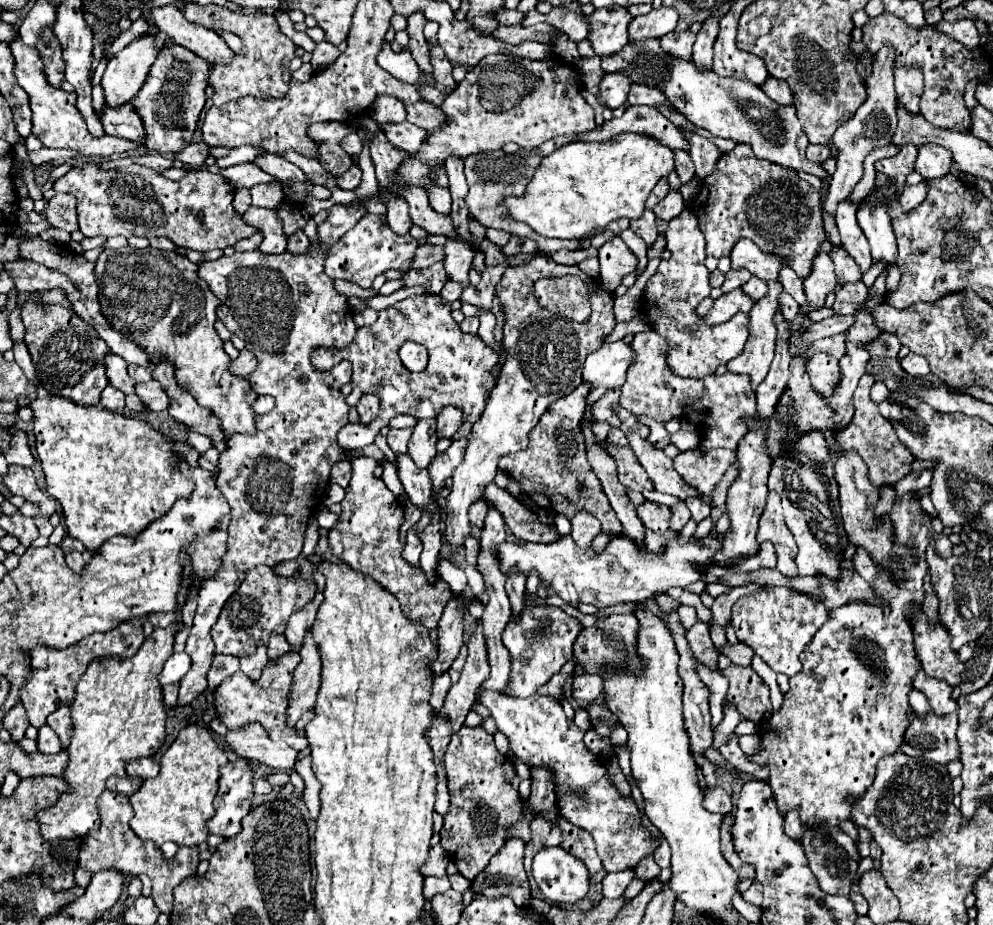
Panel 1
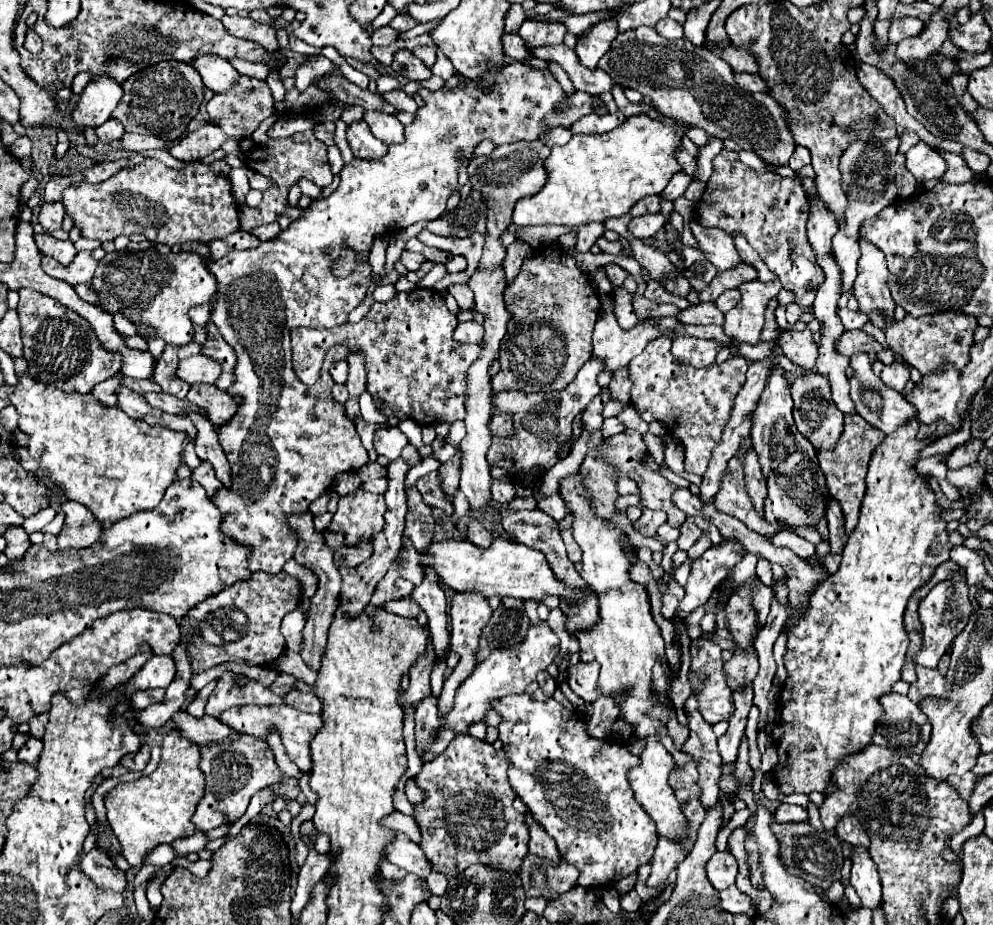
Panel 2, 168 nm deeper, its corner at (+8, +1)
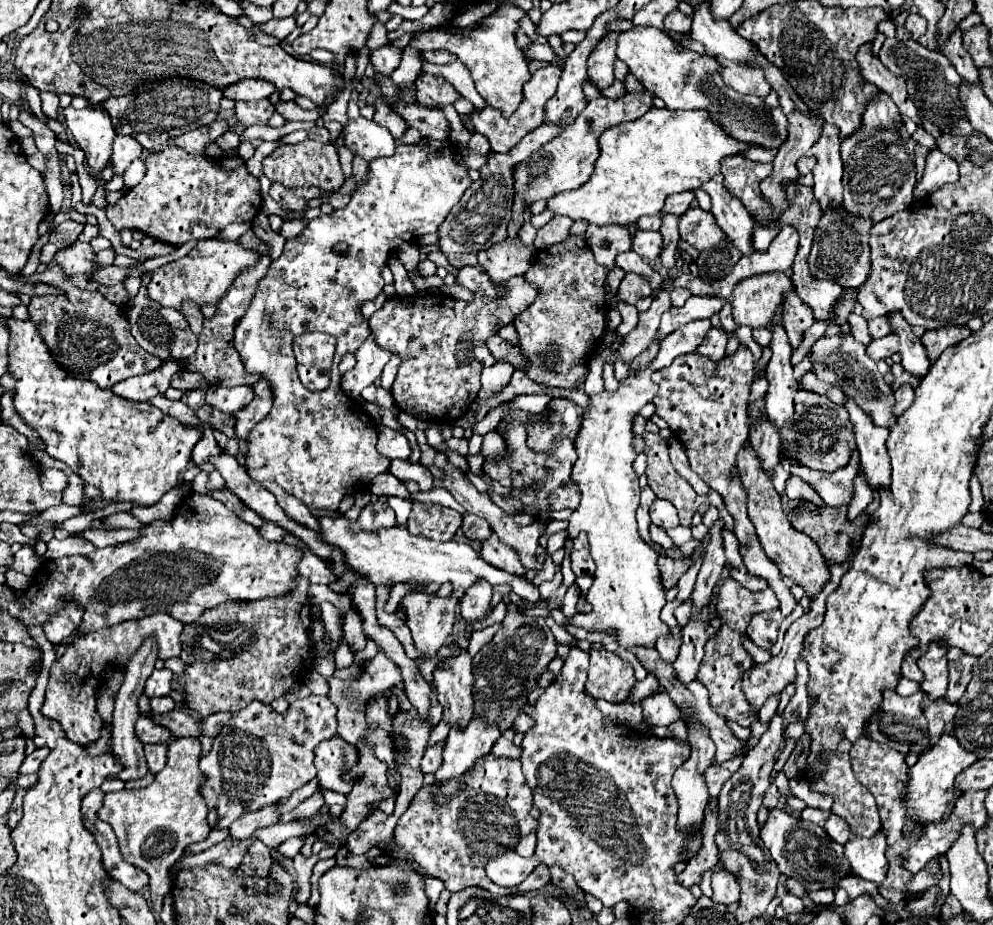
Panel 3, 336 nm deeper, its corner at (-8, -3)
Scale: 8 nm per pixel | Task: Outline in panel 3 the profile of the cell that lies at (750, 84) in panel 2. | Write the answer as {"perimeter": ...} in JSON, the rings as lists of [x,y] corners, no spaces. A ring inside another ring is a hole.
{"perimeter":[[[716,57],[716,61],[720,63],[720,75],[722,81],[738,91],[738,93],[750,93],[756,97],[766,97],[770,93],[770,83],[764,79],[764,71],[762,67],[748,67],[748,65],[740,65],[734,61],[728,61],[724,57]]]}

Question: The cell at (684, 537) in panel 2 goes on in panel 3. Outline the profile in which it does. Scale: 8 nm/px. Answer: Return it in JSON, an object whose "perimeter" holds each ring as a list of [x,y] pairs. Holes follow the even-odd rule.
{"perimeter":[[[698,551],[692,555],[692,557],[688,557],[688,559],[666,559],[666,557],[660,557],[658,559],[658,569],[660,569],[660,579],[662,579],[662,585],[664,585],[664,589],[668,591],[668,589],[672,589],[672,587],[676,587],[676,583],[678,583],[678,579],[680,579],[680,575],[688,569],[688,563],[690,563],[690,559],[694,559],[696,555],[700,555]]]}

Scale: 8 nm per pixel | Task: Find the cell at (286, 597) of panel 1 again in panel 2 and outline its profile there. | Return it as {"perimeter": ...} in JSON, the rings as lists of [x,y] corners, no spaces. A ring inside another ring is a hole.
{"perimeter":[[[280,571],[278,575],[272,575],[268,579],[258,579],[258,575],[252,575],[248,581],[236,581],[232,587],[226,587],[218,595],[212,595],[204,603],[196,605],[180,621],[182,639],[188,641],[188,655],[194,663],[194,673],[206,671],[226,661],[246,659],[250,661],[250,665],[266,665],[276,659],[276,655],[284,651],[280,623],[288,611],[300,605],[300,599],[302,583],[296,577]],[[236,611],[242,611],[244,617],[232,617],[236,615]],[[206,629],[214,629],[222,637],[222,643],[208,643],[204,639]]]}

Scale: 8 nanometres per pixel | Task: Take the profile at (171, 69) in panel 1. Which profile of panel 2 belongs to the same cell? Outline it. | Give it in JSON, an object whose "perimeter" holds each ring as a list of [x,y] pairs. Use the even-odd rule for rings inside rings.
{"perimeter":[[[160,61],[156,65],[138,71],[136,75],[124,81],[126,95],[112,113],[114,119],[120,119],[128,133],[156,135],[164,141],[176,141],[186,133],[186,127],[192,117],[196,117],[198,107],[204,101],[204,83],[196,69],[190,63],[180,61]]]}

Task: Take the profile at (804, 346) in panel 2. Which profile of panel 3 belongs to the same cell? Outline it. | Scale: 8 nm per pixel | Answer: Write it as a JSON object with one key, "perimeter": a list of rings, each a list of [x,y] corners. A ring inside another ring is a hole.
{"perimeter":[[[792,291],[784,293],[782,299],[782,325],[788,333],[790,345],[796,347],[802,341],[802,333],[814,323],[814,315],[812,309],[802,303],[802,299]]]}

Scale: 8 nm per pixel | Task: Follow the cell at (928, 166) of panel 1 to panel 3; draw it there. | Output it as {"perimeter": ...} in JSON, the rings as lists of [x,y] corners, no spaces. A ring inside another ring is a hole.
{"perimeter":[[[932,149],[928,159],[926,159],[926,169],[922,179],[914,187],[914,199],[924,199],[938,191],[946,183],[956,183],[958,181],[958,163],[944,155],[938,149]]]}

